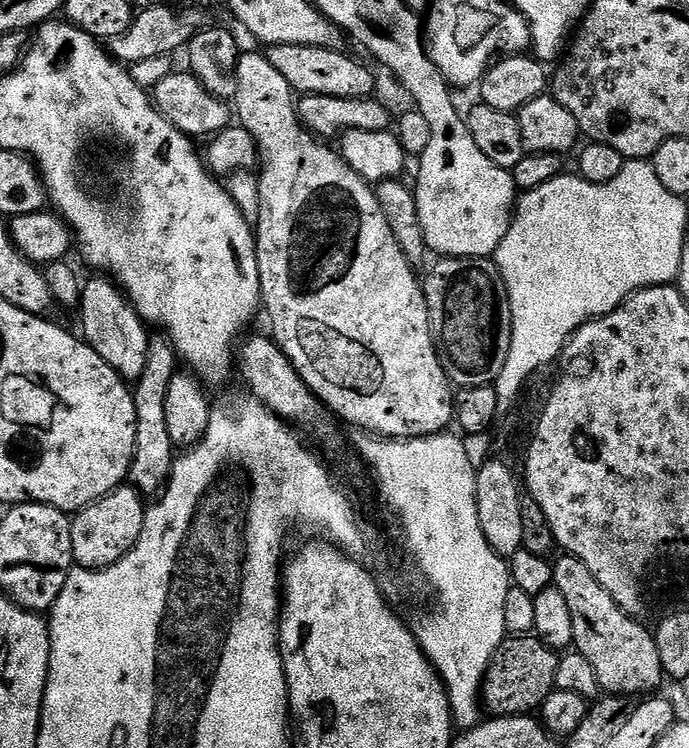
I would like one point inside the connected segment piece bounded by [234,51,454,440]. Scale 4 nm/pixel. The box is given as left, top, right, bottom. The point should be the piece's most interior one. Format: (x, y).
(346, 307)

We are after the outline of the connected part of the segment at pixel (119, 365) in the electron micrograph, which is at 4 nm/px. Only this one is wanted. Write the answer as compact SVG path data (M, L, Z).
M96 279L100 280L92 280L89 284L87 281L80 293L78 313L80 312L79 331L82 333L82 339L96 351L98 358L102 358L102 362L113 368L125 382L138 381L142 378L142 370L146 370L149 329L127 296L111 279Z

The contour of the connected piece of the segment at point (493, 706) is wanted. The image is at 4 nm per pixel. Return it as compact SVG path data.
M535 634L505 639L494 654L484 675L484 685L480 688L480 698L487 715L495 718L535 713L544 705L548 695L557 689L559 661L557 649L546 647Z

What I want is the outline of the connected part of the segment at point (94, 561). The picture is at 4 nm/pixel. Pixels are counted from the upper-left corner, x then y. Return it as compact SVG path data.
M131 486L118 487L101 500L95 500L90 506L81 508L71 517L76 564L91 572L98 572L126 558L142 534L145 511L145 497Z

